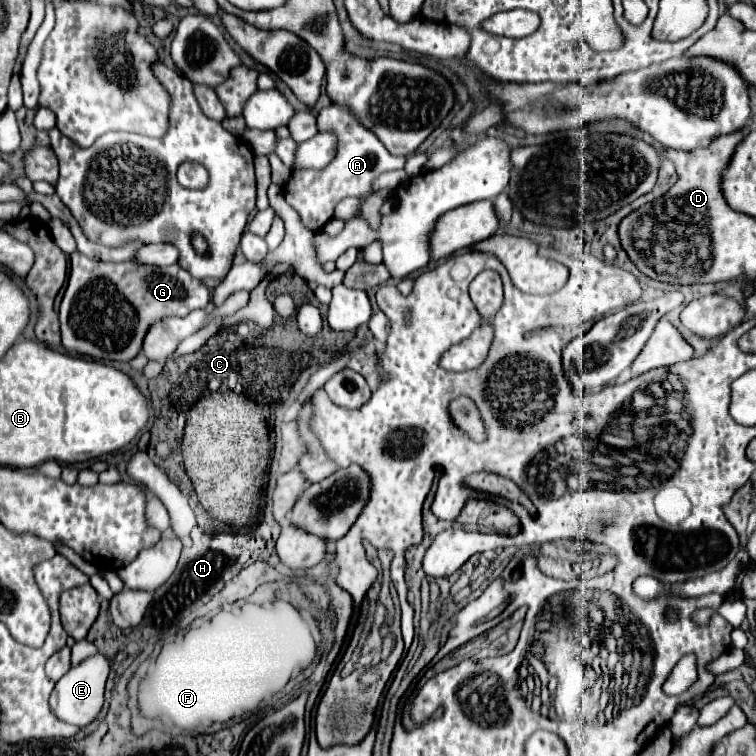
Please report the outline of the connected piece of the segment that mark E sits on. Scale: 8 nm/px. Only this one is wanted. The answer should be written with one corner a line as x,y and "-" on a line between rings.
100,652
94,654
94,656
90,656
90,658
86,658
78,666
72,666
56,682
56,688
54,688
52,696
50,696
50,708
56,712
56,716
60,720
84,728
86,724
90,724
98,716
98,712
102,708
102,702
104,702
104,684
106,684
108,672
110,672
110,662

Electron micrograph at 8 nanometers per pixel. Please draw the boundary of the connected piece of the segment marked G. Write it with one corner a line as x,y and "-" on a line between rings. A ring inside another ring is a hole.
72,252
70,264
72,264
70,280
60,304
62,344
68,350
92,356
96,360
118,360
118,362
132,360
142,350
144,336
148,334
152,324
162,322
170,316
182,318
196,308
206,308
206,304
212,298
210,288
202,280
196,280
190,272
180,268
178,264
166,266
166,268
136,264
134,260
114,264
114,262
92,260
80,252

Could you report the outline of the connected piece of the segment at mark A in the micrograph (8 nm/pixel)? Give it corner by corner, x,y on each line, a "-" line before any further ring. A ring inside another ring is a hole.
330,104
320,110
318,114
318,128
332,130
340,138
340,150
336,158
320,168
320,170
294,170
288,184
284,186
284,198
286,202
300,214
304,226
308,226
312,232
318,232
332,216
336,204
346,196
366,196
370,192
372,182
390,170
404,168
406,156
394,156
386,150
386,146
380,142
380,138
366,128
356,114
344,106
344,104

